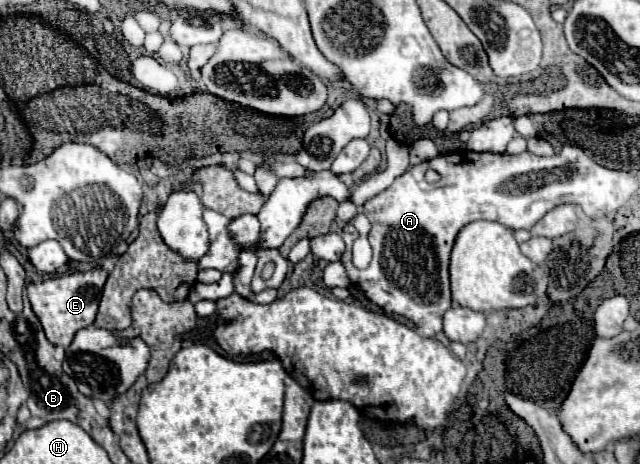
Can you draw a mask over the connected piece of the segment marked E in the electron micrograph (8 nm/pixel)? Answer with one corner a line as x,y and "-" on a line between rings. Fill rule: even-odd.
94,268
90,272
74,272
74,274
54,276
54,278
40,282
40,284
28,286
28,300
32,304
32,310
38,316
40,324
46,332
46,338
52,344
58,344
58,346
64,346
64,348
70,346
74,334
80,328
86,328
94,322
106,278
108,278
106,270

